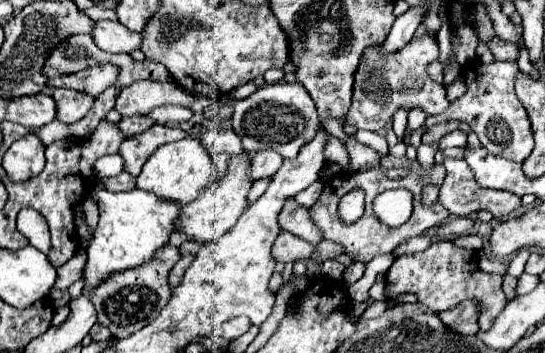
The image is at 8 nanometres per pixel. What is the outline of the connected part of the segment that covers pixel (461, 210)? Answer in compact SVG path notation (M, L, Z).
M446 158L444 160L444 168L446 168L446 180L440 186L440 198L438 202L452 214L452 216L470 216L474 210L488 210L496 220L506 218L512 210L516 210L520 206L520 198L516 194L510 192L500 192L500 190L486 190L486 188L478 188L472 170L466 166L464 160L452 160Z

